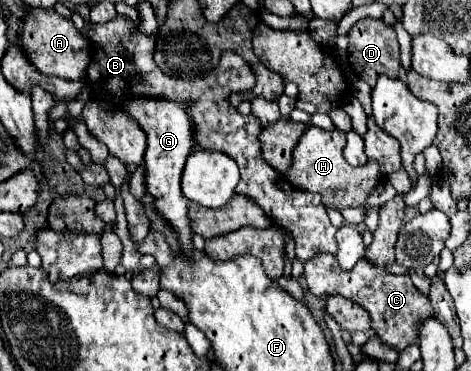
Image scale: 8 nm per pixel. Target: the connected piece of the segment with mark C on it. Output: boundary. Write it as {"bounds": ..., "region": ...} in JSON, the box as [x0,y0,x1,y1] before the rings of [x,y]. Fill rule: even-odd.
{"bounds":[305,254,431,352],"region":[[[319,254],[305,262],[305,278],[309,292],[315,296],[343,296],[353,302],[357,302],[361,308],[365,308],[371,316],[371,328],[381,338],[381,342],[397,352],[403,352],[407,346],[417,342],[415,334],[415,322],[431,318],[431,302],[429,298],[421,296],[417,288],[411,282],[409,272],[407,274],[389,274],[383,268],[375,268],[369,260],[359,260],[355,268],[349,272],[339,268],[339,262],[333,254]]]}

